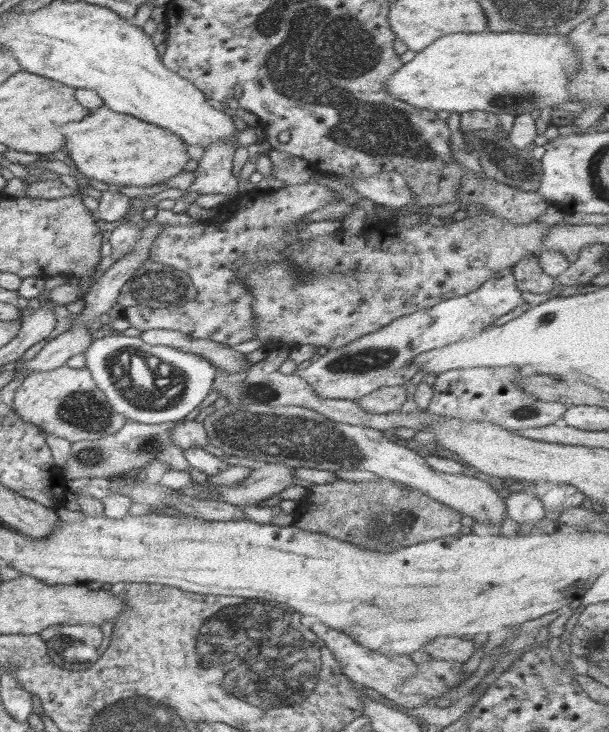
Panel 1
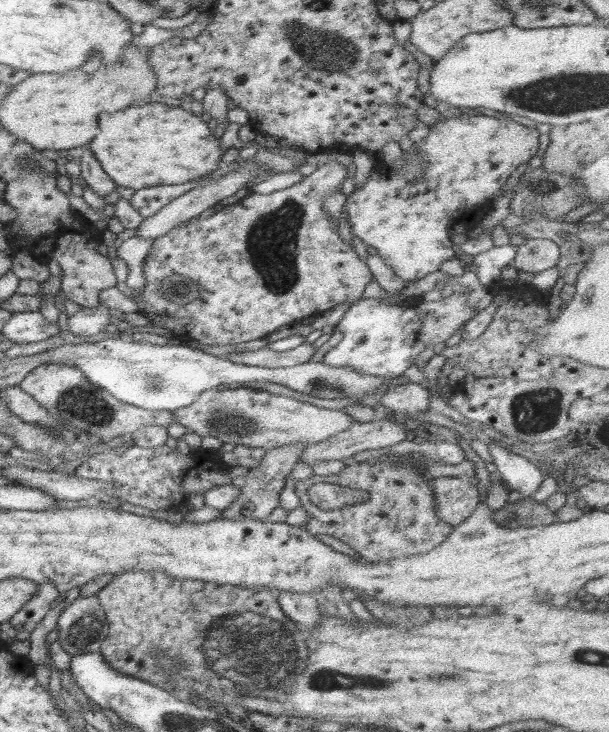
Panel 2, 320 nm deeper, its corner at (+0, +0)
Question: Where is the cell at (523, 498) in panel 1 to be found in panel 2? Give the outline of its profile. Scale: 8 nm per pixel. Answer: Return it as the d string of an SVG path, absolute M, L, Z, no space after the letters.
M487 440L490 456L497 466L500 480L510 489L522 493L523 498L531 498L543 481L543 473L527 458L514 454L510 449Z

